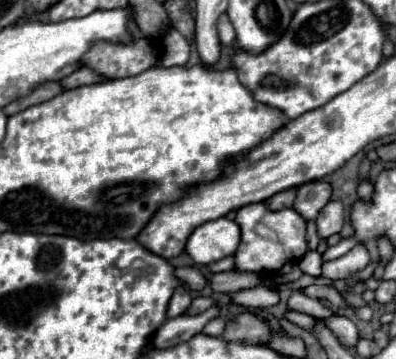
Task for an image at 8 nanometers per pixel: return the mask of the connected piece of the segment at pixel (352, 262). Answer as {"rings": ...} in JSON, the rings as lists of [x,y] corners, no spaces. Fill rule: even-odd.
{"rings":[[[359,243],[343,257],[333,259],[333,261],[325,261],[323,263],[323,277],[331,279],[331,281],[343,279],[343,277],[349,277],[357,271],[363,271],[367,265],[369,265],[369,251],[365,247],[361,247],[361,243]]]}

